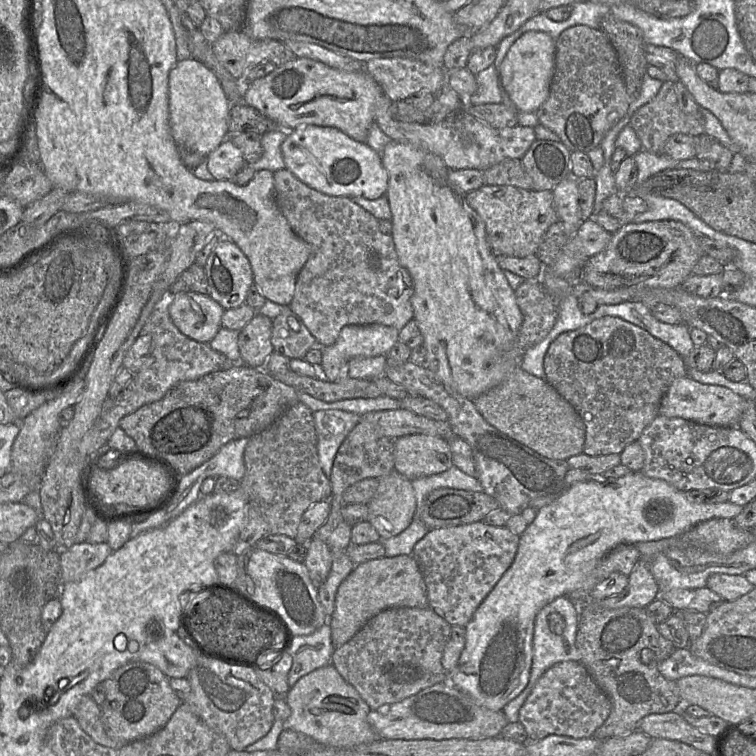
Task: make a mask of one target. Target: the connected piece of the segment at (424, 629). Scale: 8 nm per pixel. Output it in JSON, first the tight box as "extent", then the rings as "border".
{"extent":[331,607,451,710],"border":[[[430,607],[389,608],[372,616],[352,639],[334,648],[331,664],[345,681],[357,690],[370,709],[377,710],[383,705],[400,702],[427,687],[446,680],[447,672],[442,665],[442,656],[450,633],[451,625]]]}

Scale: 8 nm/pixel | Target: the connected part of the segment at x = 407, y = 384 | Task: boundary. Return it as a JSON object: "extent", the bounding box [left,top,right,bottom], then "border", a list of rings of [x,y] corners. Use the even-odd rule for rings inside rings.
{"extent":[383,361,568,515],"border":[[[410,361],[398,366],[387,363],[383,375],[405,387],[409,395],[432,400],[446,411],[455,436],[467,442],[472,450],[477,480],[483,491],[495,498],[501,509],[510,515],[521,514],[528,507],[538,510],[556,500],[568,487],[566,460],[546,458],[500,432],[483,418],[473,400],[449,391],[426,367]]]}

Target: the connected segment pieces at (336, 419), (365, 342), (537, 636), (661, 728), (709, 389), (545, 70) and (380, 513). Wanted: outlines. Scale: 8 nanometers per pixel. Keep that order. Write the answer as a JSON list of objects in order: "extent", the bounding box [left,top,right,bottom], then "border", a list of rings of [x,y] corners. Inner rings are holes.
[{"extent":[313,409,361,477],"border":[[[328,409],[316,411],[313,416],[320,466],[329,477],[340,445],[359,422],[361,415],[340,409]]]},{"extent":[321,324,399,381],"border":[[[380,324],[370,325],[346,325],[337,340],[330,346],[322,347],[321,367],[328,381],[340,379],[340,371],[343,365],[354,357],[386,356],[391,348],[399,341],[399,330]]]},{"extent":[502,595,581,722],"border":[[[570,595],[557,597],[547,603],[535,618],[533,636],[533,661],[527,687],[517,697],[508,702],[502,712],[509,722],[519,721],[519,710],[525,703],[538,679],[553,665],[564,661],[580,661],[581,656],[576,646],[579,621],[579,605]]]},{"extent":[638,712,721,755],"border":[[[680,712],[649,714],[640,720],[638,730],[652,739],[679,741],[710,755],[717,754],[721,739],[693,727]]]},{"extent":[659,377,746,427],"border":[[[690,377],[674,380],[661,399],[659,415],[683,418],[698,424],[729,427],[737,423],[746,407],[746,399],[728,388],[700,383]]]},{"extent":[499,31,556,112],"border":[[[541,31],[523,33],[508,50],[499,68],[500,85],[517,112],[536,112],[549,97],[555,53],[556,41]]]},{"extent":[367,470,416,539],"border":[[[393,470],[378,479],[376,493],[367,506],[367,520],[381,539],[400,534],[411,524],[416,510],[412,481]]]}]

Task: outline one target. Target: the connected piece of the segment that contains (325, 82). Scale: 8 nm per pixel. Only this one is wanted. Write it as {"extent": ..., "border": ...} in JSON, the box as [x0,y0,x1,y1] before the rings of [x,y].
{"extent":[242,58,381,143],"border":[[[296,58],[283,66],[277,66],[265,77],[243,83],[242,102],[275,121],[280,130],[292,131],[305,125],[334,127],[352,139],[366,143],[369,128],[374,123],[375,103],[381,93],[380,86],[365,69],[350,72],[310,58]]]}

